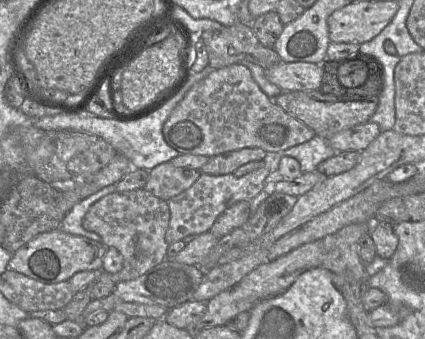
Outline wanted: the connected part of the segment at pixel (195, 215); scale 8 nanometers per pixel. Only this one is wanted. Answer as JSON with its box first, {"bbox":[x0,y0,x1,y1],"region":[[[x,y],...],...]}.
{"bbox":[165,152,278,245],"region":[[[270,152],[263,161],[263,167],[241,177],[236,177],[233,173],[217,176],[201,173],[192,186],[170,198],[167,201],[170,220],[165,234],[168,245],[182,240],[188,235],[199,235],[210,231],[215,220],[227,208],[239,201],[250,202],[264,188],[265,178],[268,174],[278,170],[278,160],[273,158]]]}

